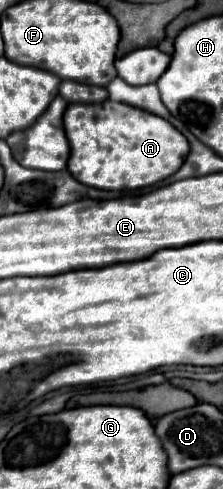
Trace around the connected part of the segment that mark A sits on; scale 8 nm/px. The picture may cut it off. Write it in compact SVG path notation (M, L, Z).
M110 99L94 105L68 105L64 111L64 129L70 143L68 171L80 183L106 191L156 185L182 167L190 149L186 137L166 119Z

